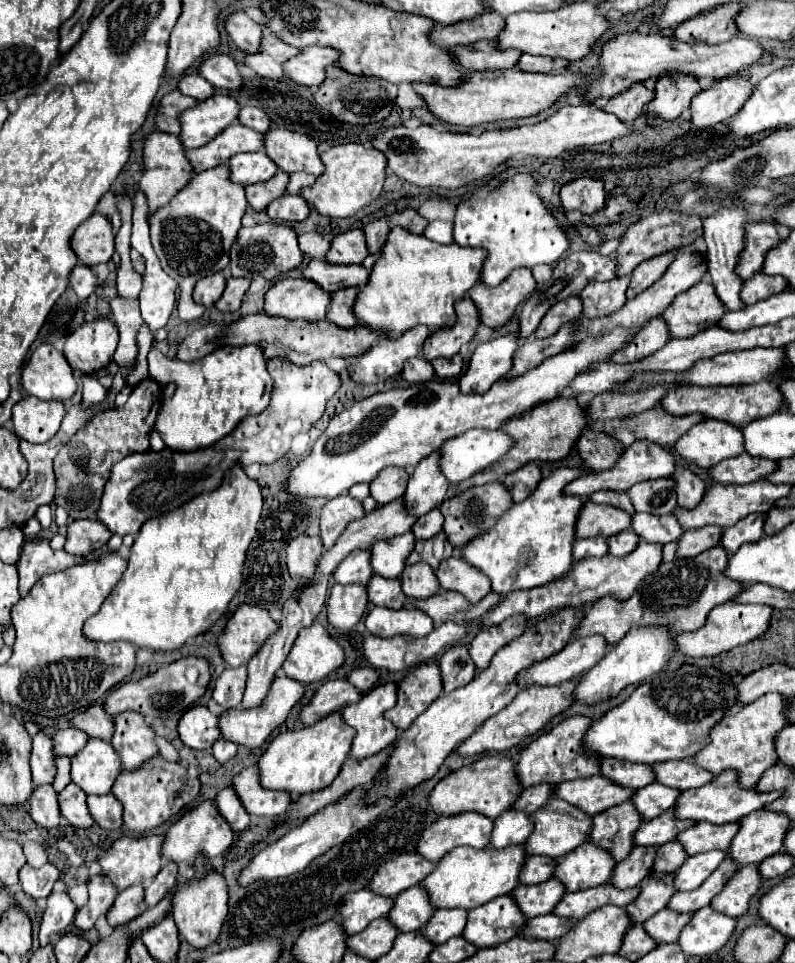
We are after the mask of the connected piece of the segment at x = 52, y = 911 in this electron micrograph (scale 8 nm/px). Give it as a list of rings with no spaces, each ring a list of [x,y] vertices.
[[[53,890],[51,896],[47,898],[47,910],[41,922],[41,932],[39,932],[41,946],[51,942],[51,934],[61,934],[73,922],[75,912],[77,906],[73,904],[67,890]]]

